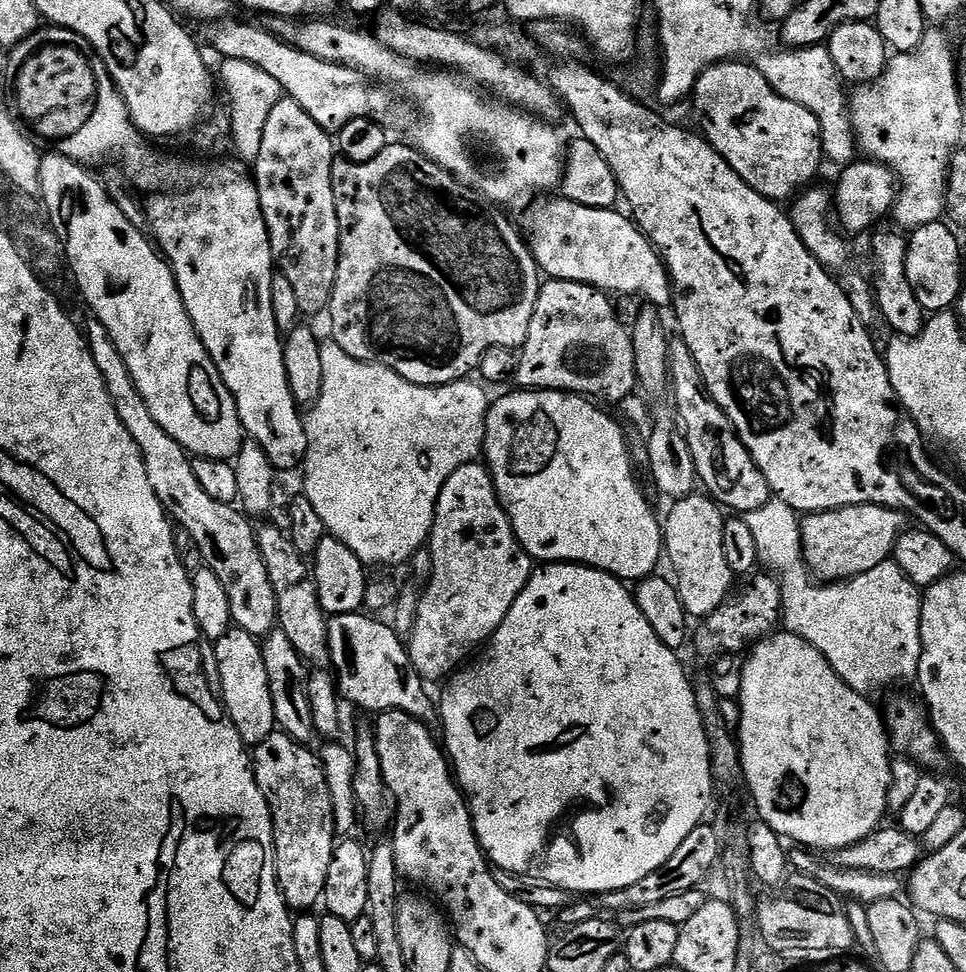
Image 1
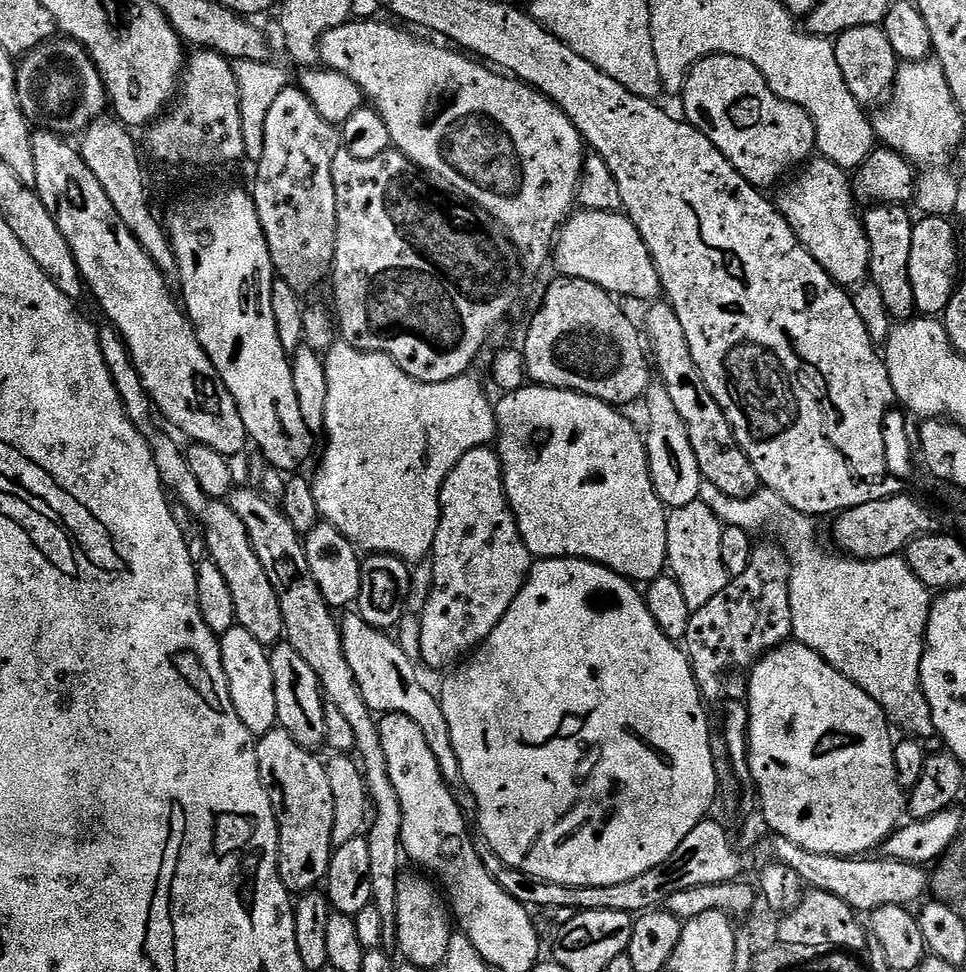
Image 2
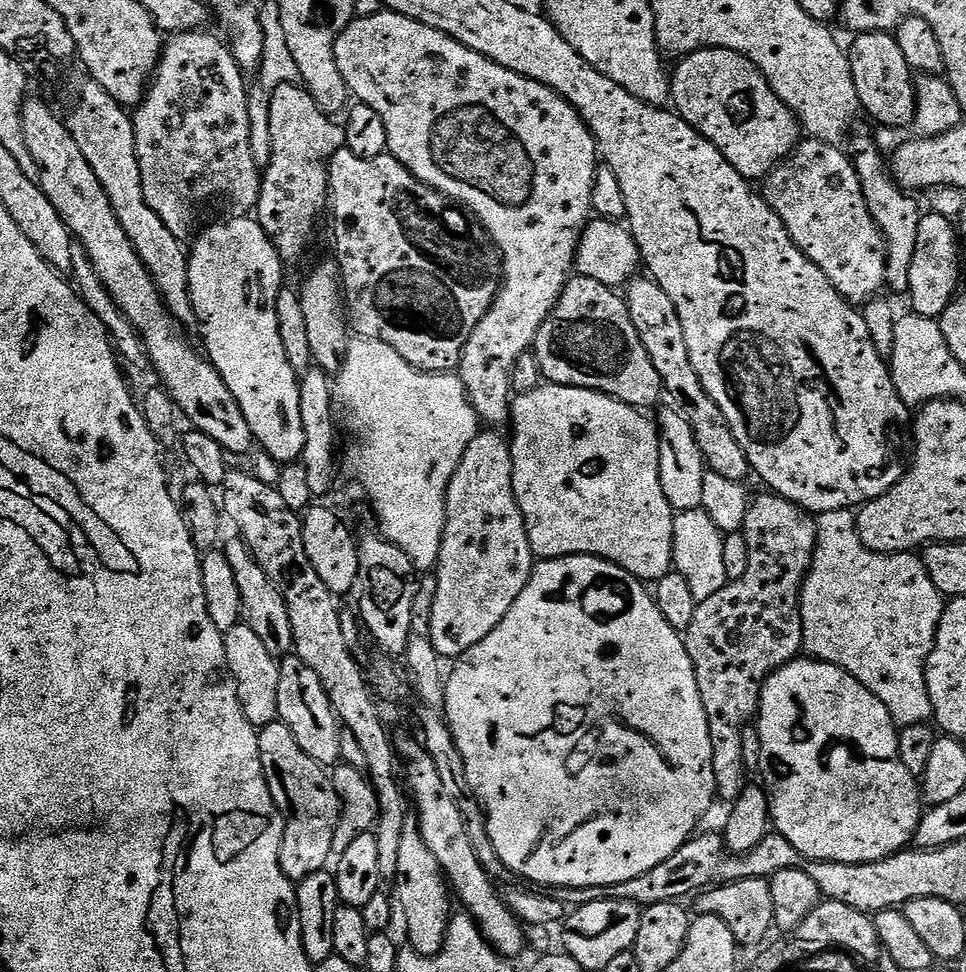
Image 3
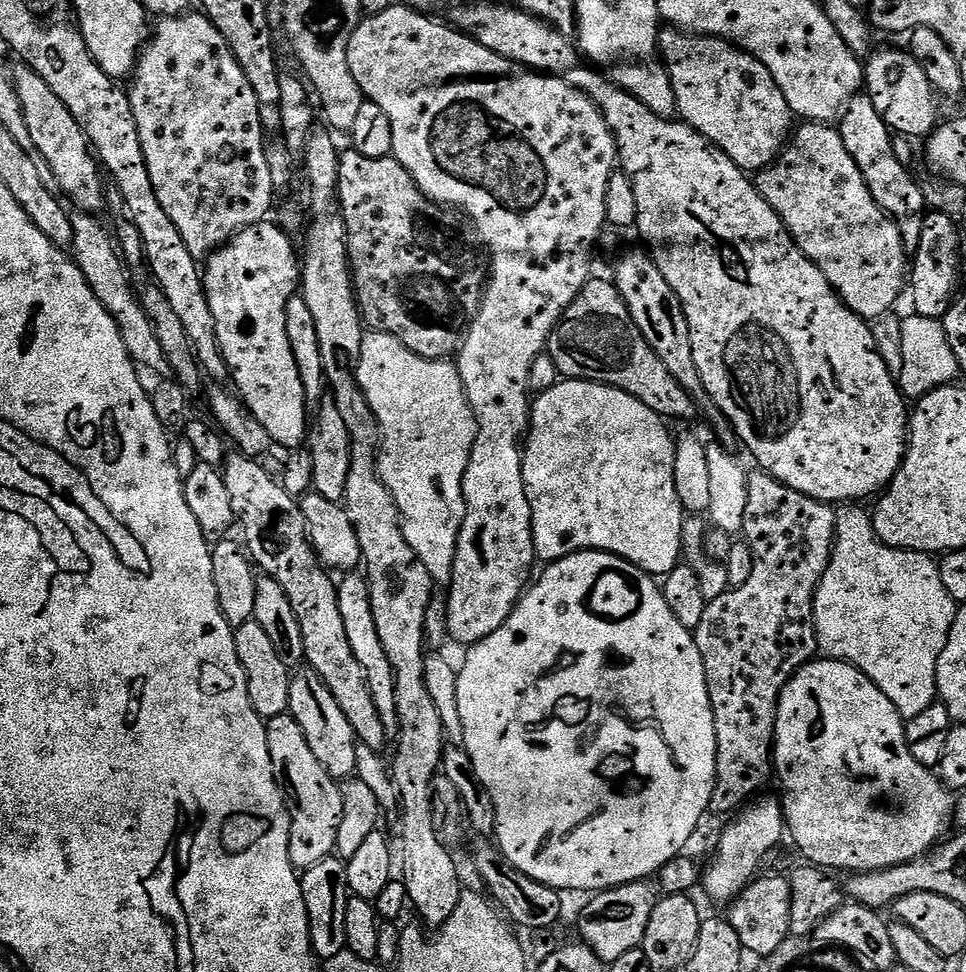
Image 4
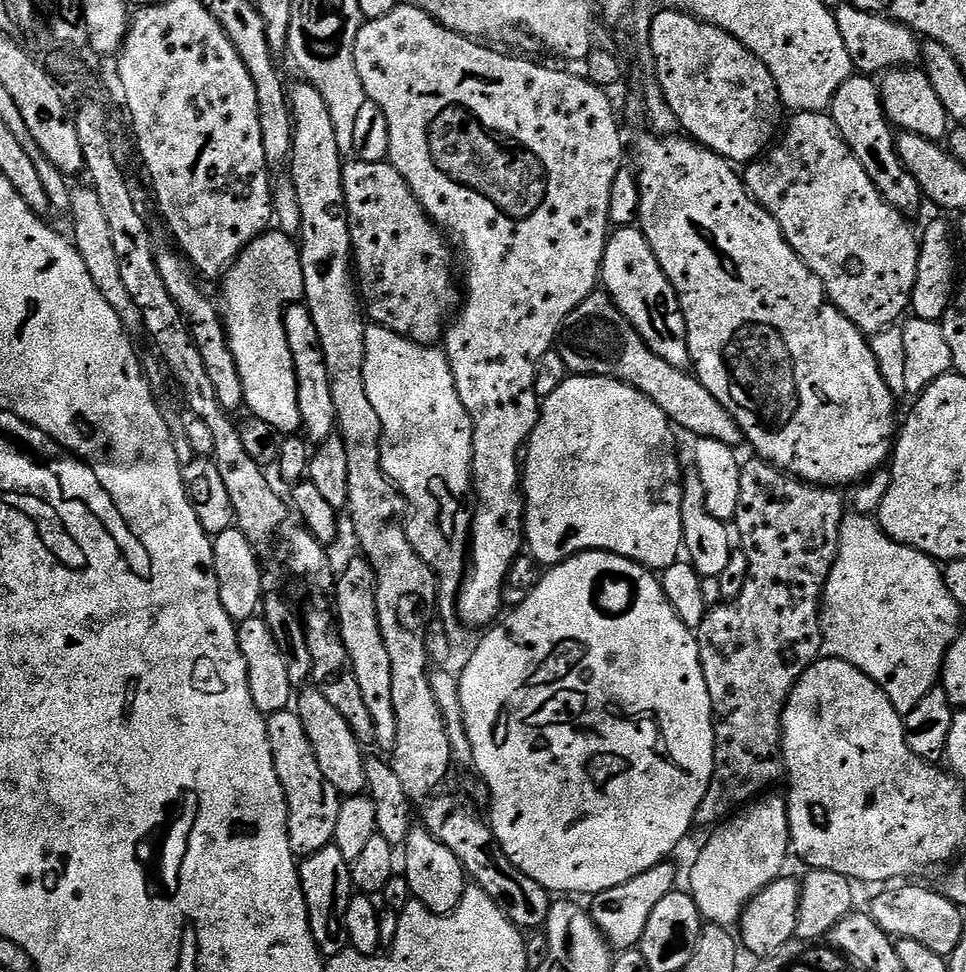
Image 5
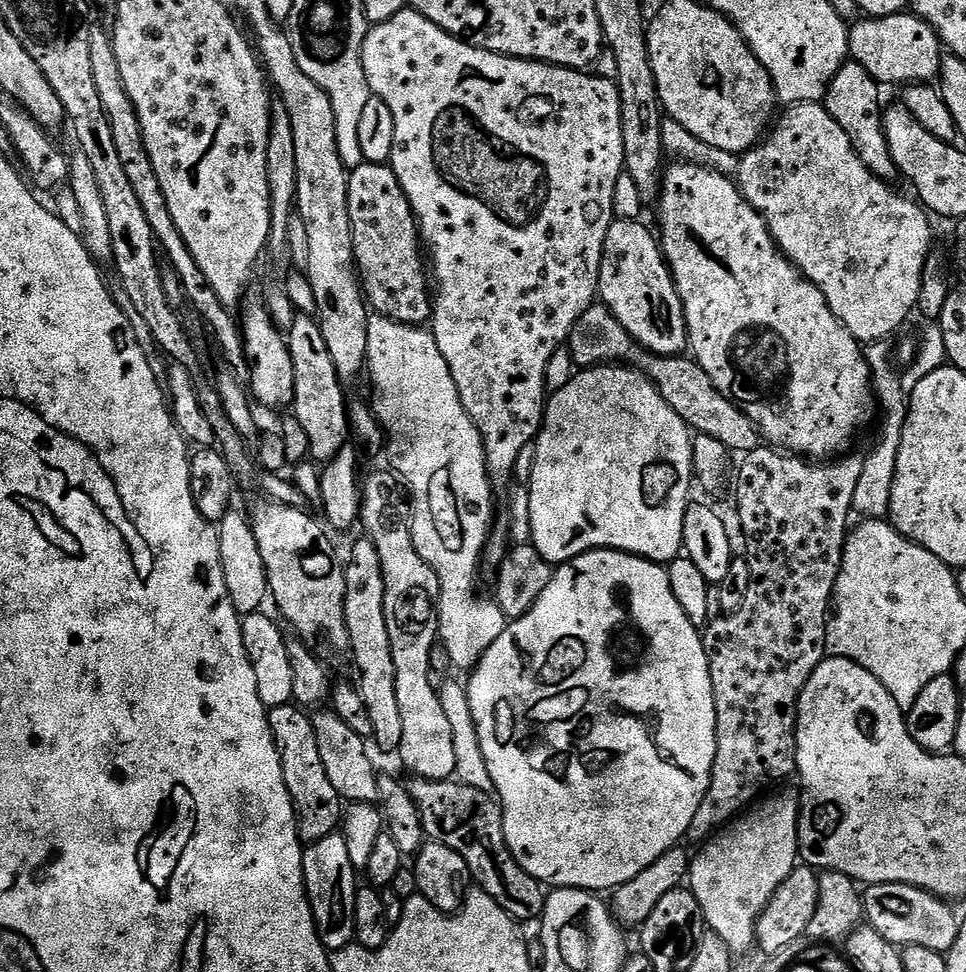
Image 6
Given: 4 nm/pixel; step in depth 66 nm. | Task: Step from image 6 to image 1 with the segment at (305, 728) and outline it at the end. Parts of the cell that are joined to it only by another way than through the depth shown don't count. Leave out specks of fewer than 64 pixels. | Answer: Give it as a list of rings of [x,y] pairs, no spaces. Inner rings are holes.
[[[277,730],[254,748],[256,781],[272,811],[276,877],[289,909],[312,910],[321,903],[326,870],[338,843],[334,806],[326,786],[324,765],[317,753],[284,732]]]

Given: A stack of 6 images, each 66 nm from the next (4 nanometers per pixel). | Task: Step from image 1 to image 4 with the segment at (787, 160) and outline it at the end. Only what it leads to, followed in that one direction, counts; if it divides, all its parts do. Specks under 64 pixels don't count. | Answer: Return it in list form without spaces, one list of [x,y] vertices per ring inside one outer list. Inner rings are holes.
[[[671,26],[661,31],[658,48],[672,83],[676,110],[683,123],[689,124],[695,132],[702,133],[710,143],[717,144],[737,166],[749,174],[759,173],[760,169],[776,161],[790,139],[794,117],[786,98],[782,98],[782,90],[778,90],[778,82],[774,82],[770,70],[766,70],[758,58],[728,40],[720,40],[717,36],[694,36]]]

